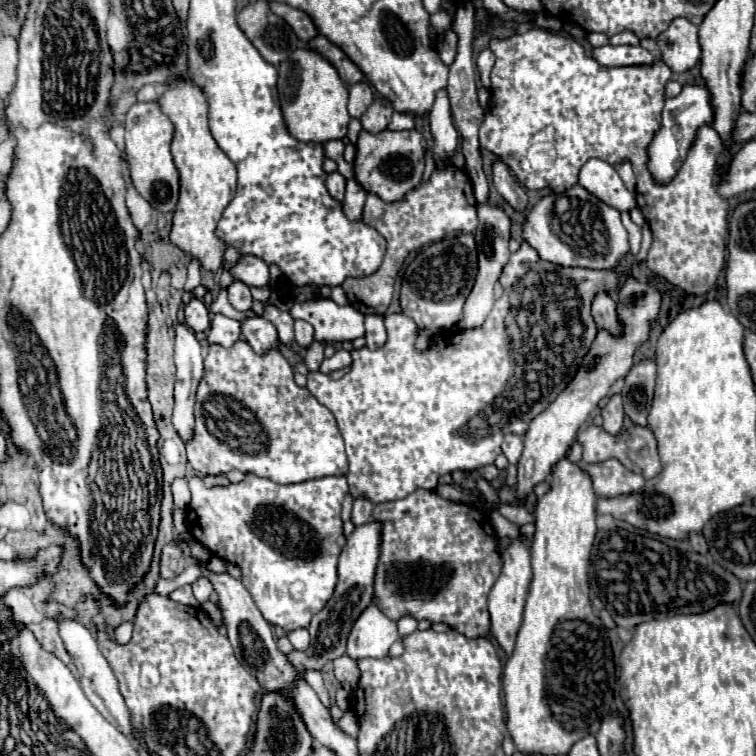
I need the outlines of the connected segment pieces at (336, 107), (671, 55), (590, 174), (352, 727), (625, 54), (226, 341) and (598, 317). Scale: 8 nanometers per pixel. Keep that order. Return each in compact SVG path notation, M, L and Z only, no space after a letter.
M300 48L278 66L278 76L280 108L284 112L286 128L296 140L324 144L346 136L346 126L350 122L350 114L346 110L348 88L334 66L330 66L320 54Z
M684 18L672 20L668 30L656 38L656 50L660 60L674 72L686 72L700 60L698 26Z
M598 158L588 160L580 170L578 184L584 186L596 198L600 198L604 204L608 204L616 210L636 208L634 192L630 192L624 186L618 172L604 160L598 160Z
M346 712L342 718L340 718L340 722L338 722L338 726L346 732L346 734L350 734L350 736L358 736L358 720L356 720L356 716L352 714L352 712Z
M600 46L592 54L602 66L632 66L632 64L652 64L654 56L642 46Z
M214 314L206 340L210 344L220 344L220 346L228 348L240 340L240 330L242 328L240 328L238 320L232 320L232 318L222 316L222 314Z
M598 292L596 300L592 300L592 318L596 320L598 328L606 328L612 334L622 332L622 326L616 318L616 302L606 292Z

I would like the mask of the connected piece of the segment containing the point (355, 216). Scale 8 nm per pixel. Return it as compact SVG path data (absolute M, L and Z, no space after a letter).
M348 180L346 198L342 202L342 208L344 208L344 214L348 216L348 220L360 220L362 218L364 200L366 200L364 188L360 188L360 184L356 180Z

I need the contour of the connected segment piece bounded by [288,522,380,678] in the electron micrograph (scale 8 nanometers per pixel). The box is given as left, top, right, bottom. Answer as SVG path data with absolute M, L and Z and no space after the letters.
M378 522L358 526L352 532L352 536L348 538L348 542L340 554L340 560L338 560L336 590L334 590L332 598L328 600L328 604L322 608L322 612L318 612L308 626L310 646L306 650L292 650L288 654L288 662L296 668L296 672L302 678L304 678L306 670L322 672L326 662L336 660L346 652L346 638L352 630L352 624L356 622L360 612L364 612L364 608L368 608L368 604L372 604L372 600L374 600L372 584L374 584L374 570L376 570L376 562L378 562L378 546L380 546L380 524Z

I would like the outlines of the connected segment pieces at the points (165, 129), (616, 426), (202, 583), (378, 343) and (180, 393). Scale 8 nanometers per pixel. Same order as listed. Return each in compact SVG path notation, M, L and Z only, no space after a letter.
M136 102L126 114L126 160L130 164L130 178L140 192L140 196L152 204L158 212L172 212L178 202L178 170L172 162L170 142L174 136L174 126L168 116L162 112L158 102Z
M614 394L608 404L602 408L602 418L604 418L604 430L610 434L618 434L624 426L624 408L622 408L622 398L620 394Z
M198 578L198 580L192 584L192 592L194 592L194 598L196 598L200 604L204 604L204 602L208 600L208 596L212 594L212 584L210 584L210 580Z
M370 314L364 318L366 324L366 346L370 350L378 350L384 346L386 342L386 334L384 334L384 318Z
M176 324L176 350L174 350L174 362L176 362L176 406L172 424L178 430L180 438L186 442L192 432L194 424L194 398L196 388L202 378L202 354L200 344L196 340L194 330L190 330L184 324Z

